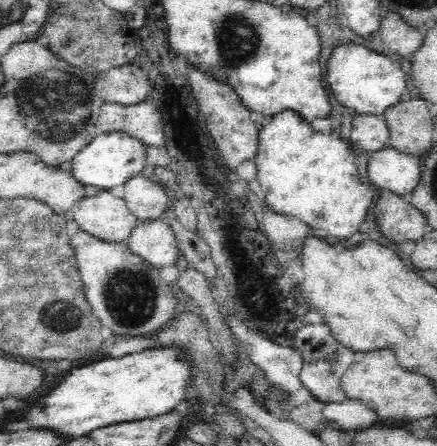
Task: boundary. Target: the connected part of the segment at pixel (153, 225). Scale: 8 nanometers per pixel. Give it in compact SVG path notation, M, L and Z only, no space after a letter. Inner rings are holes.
M164 218L138 221L127 242L134 254L157 269L175 266L181 259L175 232Z

